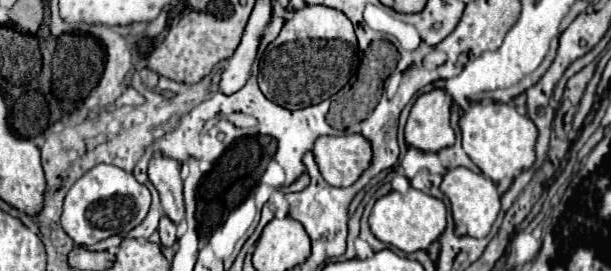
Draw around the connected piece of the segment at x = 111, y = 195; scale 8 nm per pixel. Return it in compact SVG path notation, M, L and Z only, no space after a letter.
M97 164L87 174L83 174L67 192L61 224L75 244L91 246L113 234L125 236L145 220L149 206L149 188L139 184L131 172L125 172L111 164Z

